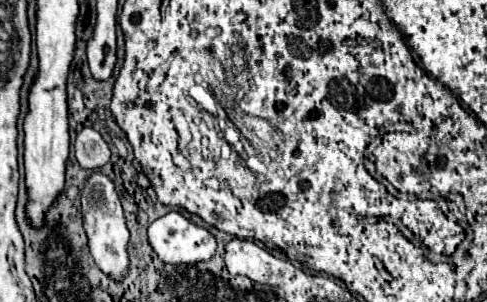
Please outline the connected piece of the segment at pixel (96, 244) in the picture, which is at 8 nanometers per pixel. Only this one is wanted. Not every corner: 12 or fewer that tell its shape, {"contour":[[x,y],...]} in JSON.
{"contour":[[95,171],[81,189],[95,263],[111,279],[129,267],[129,229],[115,185]]}

